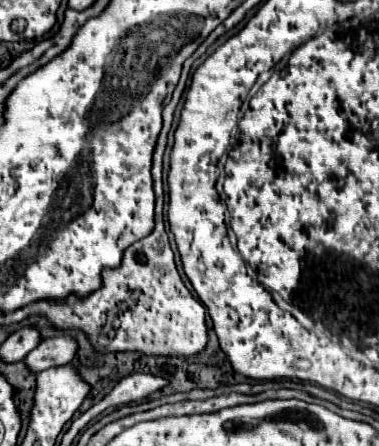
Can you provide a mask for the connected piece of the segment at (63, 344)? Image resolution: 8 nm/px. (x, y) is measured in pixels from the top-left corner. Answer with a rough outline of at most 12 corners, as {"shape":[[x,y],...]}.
{"shape":[[59,335],[27,357],[31,373],[71,363],[77,343]]}

